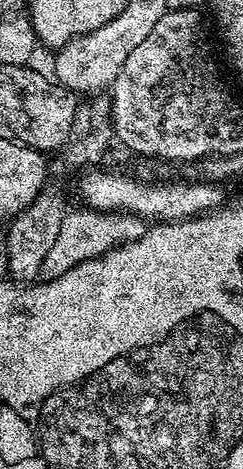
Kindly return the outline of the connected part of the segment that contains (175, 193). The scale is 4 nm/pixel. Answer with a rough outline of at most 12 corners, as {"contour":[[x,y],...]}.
{"contour":[[123,172],[79,176],[82,203],[178,222],[224,203],[218,184],[150,184]]}

